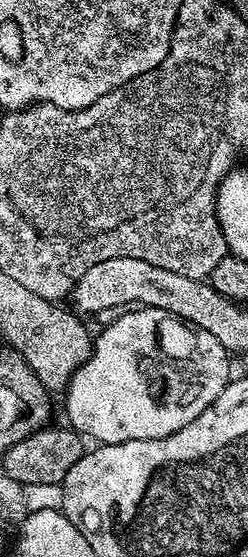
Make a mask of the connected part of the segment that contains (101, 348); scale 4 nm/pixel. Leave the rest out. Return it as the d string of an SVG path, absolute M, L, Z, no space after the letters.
M135 307L116 317L119 318L97 333L89 359L72 375L65 390L70 428L84 438L92 437L92 442L112 445L173 435L173 431L181 431L185 423L193 423L193 419L197 419L197 415L201 415L232 380L227 349L205 330L194 328L160 309Z

